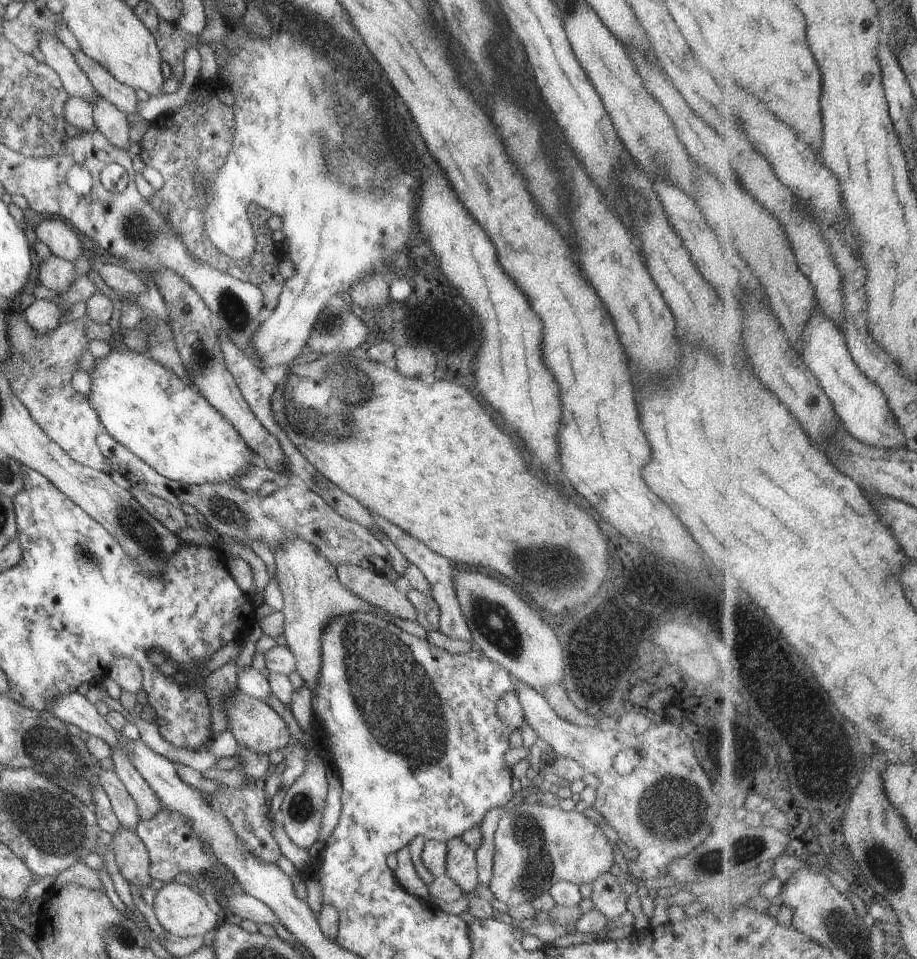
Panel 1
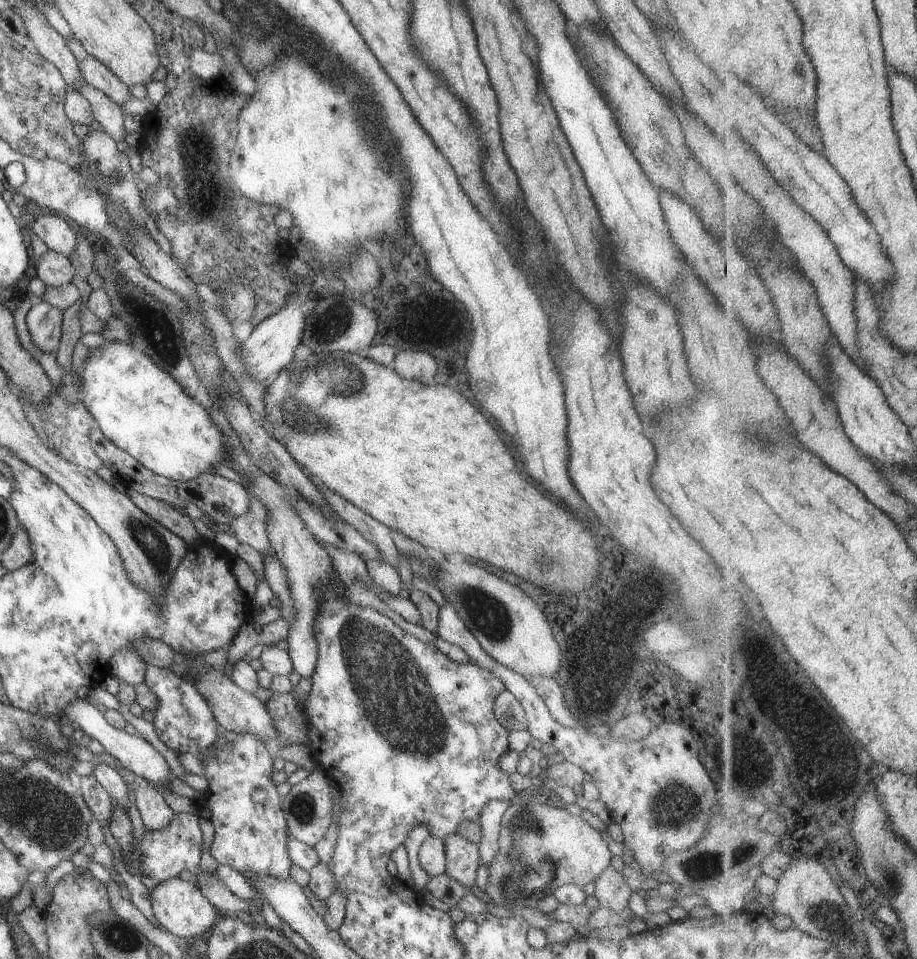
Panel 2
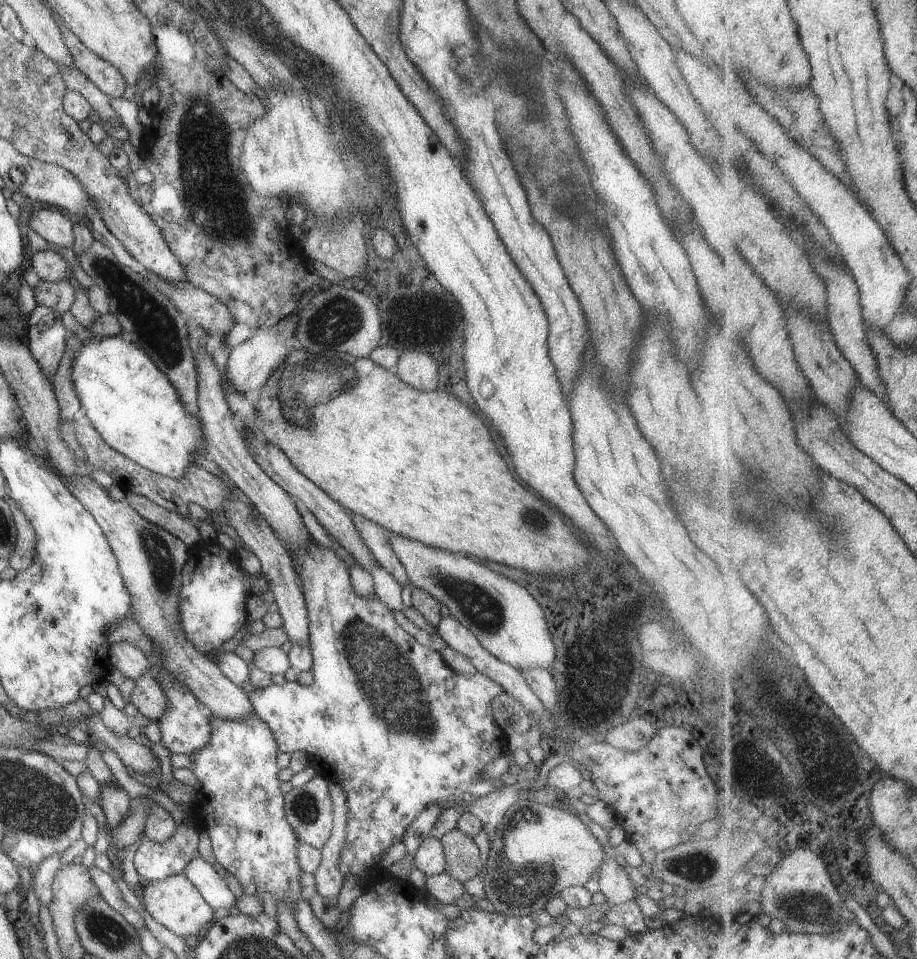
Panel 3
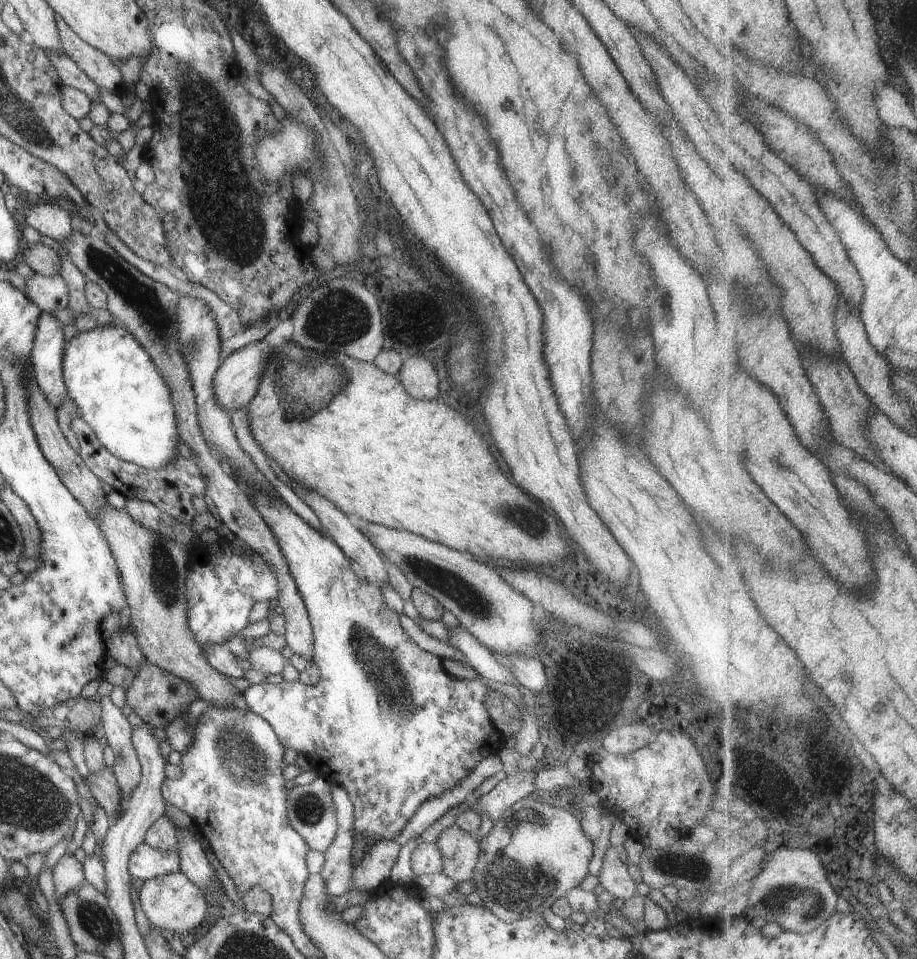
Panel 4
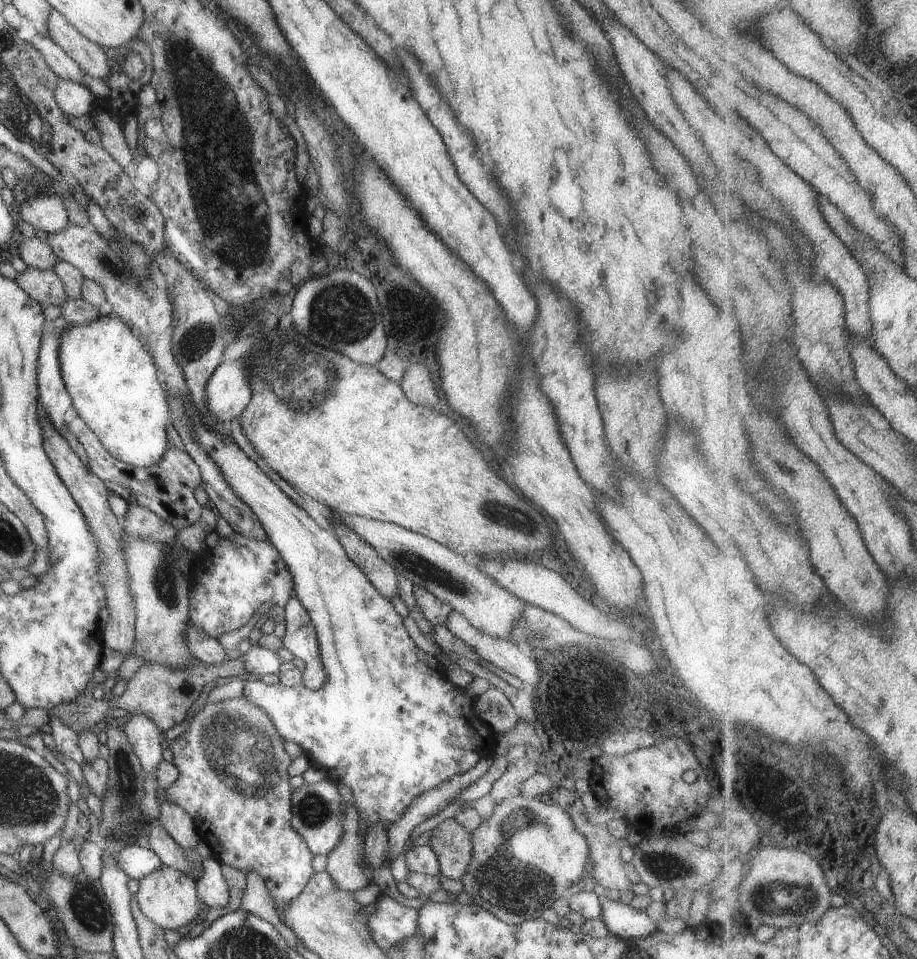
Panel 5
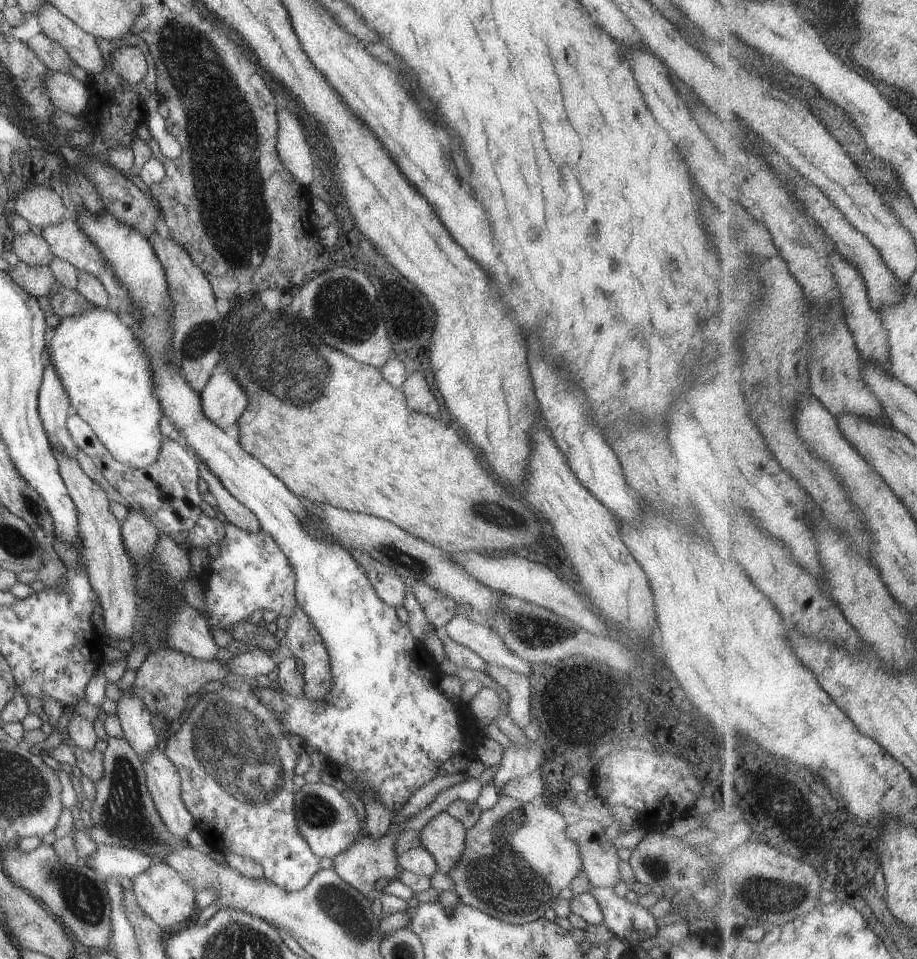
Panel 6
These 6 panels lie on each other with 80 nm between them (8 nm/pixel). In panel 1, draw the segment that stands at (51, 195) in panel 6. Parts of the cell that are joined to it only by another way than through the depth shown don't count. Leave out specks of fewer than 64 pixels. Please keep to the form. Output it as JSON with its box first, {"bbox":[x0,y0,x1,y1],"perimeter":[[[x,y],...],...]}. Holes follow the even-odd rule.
{"bbox":[34,217,82,262],"perimeter":[[[50,217],[41,220],[34,233],[49,248],[51,255],[74,262],[82,252],[79,235],[61,219]]]}

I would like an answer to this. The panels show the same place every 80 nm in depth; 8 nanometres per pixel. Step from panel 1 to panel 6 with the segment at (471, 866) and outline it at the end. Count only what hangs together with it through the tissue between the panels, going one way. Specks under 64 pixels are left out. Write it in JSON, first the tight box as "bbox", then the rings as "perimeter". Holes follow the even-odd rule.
{"bbox":[419,810,466,874],"perimeter":[[[446,810],[434,814],[419,830],[419,846],[429,851],[436,862],[436,870],[447,874],[460,859],[464,849],[466,828]]]}

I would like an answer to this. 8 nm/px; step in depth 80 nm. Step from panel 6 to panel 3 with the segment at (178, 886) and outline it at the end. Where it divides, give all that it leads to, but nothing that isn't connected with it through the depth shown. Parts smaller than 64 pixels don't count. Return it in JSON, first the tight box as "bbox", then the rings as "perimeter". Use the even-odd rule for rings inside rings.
{"bbox":[141,872,213,938],"perimeter":[[[182,872],[156,881],[149,881],[147,886],[142,889],[141,900],[147,914],[155,922],[182,938],[188,935],[201,935],[204,926],[211,923],[213,909],[205,902],[195,885],[191,884]]]}

